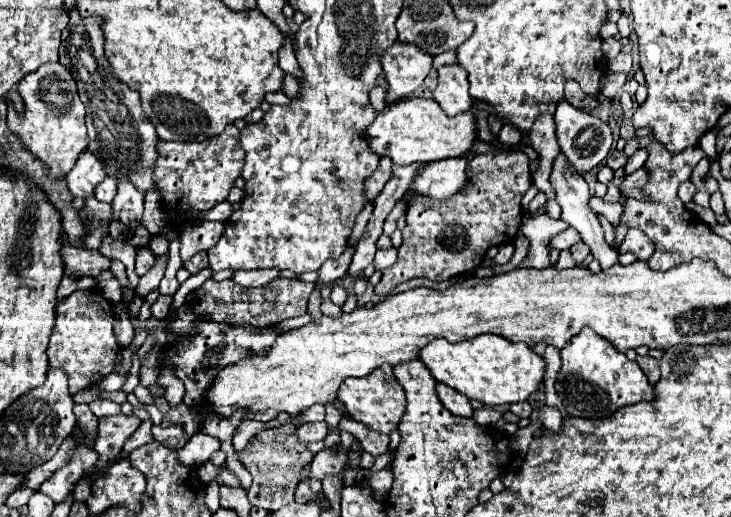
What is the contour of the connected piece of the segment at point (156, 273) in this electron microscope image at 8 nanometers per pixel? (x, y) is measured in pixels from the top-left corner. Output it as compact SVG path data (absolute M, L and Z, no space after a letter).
M168 252L160 254L160 256L154 256L154 258L156 258L154 266L140 278L140 282L136 286L136 294L138 296L146 296L154 288L158 288L160 280L164 278L164 272L166 272L166 266L168 266Z

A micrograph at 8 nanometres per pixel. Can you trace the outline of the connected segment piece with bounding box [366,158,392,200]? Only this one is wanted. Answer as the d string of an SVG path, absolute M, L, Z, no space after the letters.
M380 158L380 166L374 170L374 174L366 182L366 196L368 196L368 200L374 200L382 192L384 184L392 176L390 172L392 172L392 160Z

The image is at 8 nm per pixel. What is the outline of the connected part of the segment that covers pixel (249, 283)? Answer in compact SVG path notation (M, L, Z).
M234 270L232 282L244 286L244 288L256 288L256 286L264 286L270 280L274 280L278 276L278 270Z

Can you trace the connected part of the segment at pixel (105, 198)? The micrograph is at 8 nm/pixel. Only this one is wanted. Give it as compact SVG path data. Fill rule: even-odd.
M106 178L104 182L100 182L100 186L96 186L96 192L94 196L100 200L100 202L112 202L112 198L116 196L116 188L118 188L118 182L114 178Z

